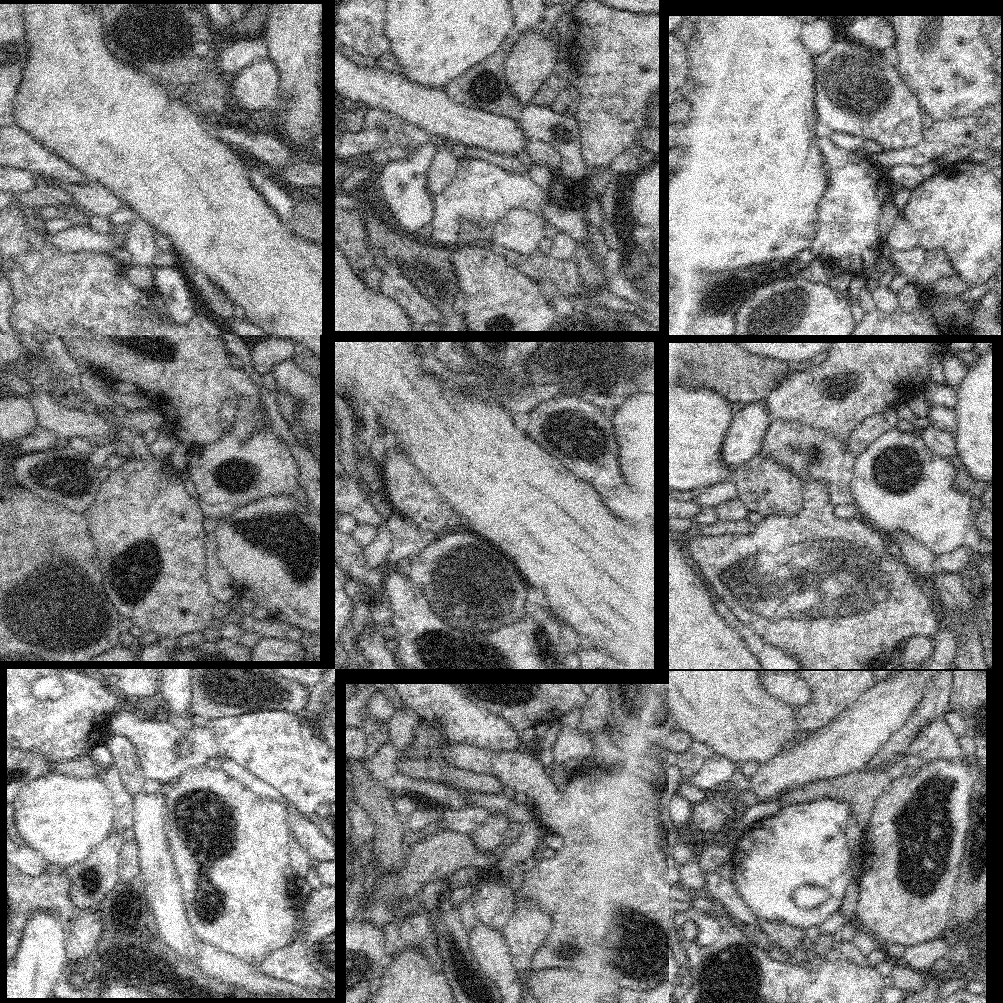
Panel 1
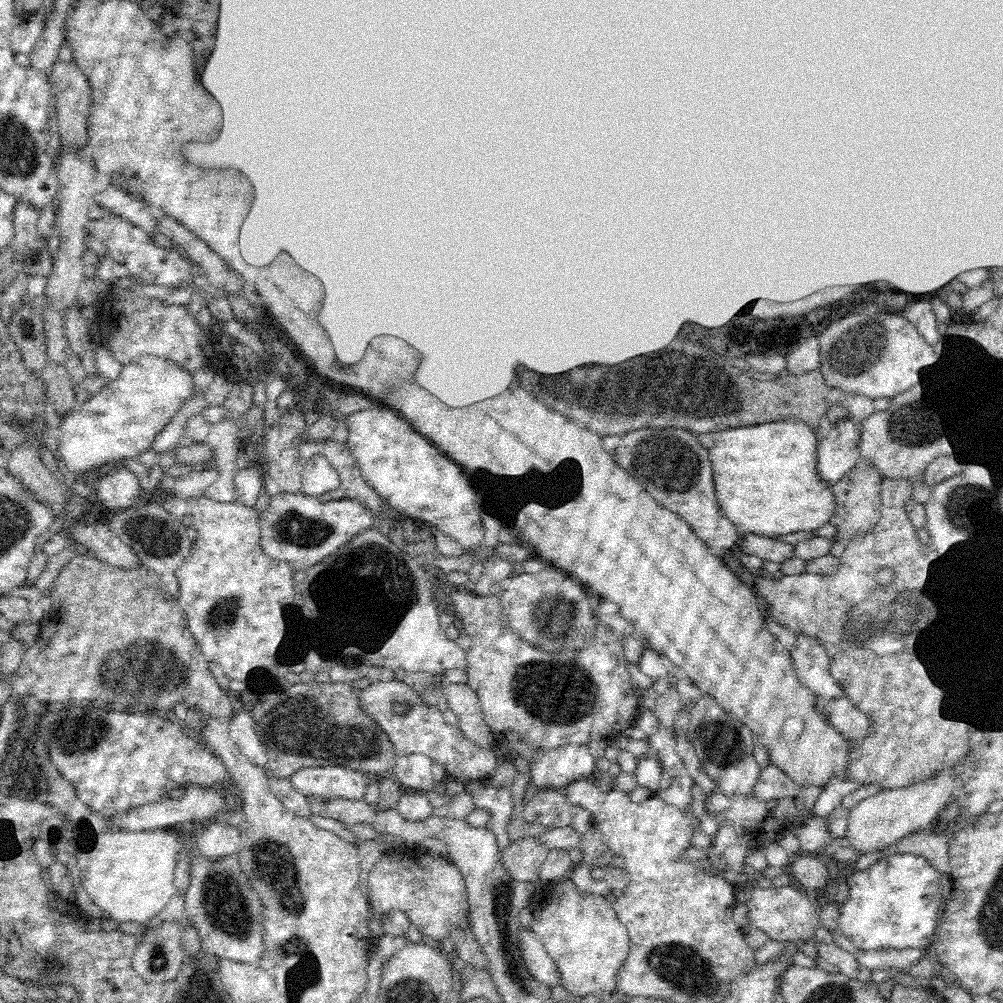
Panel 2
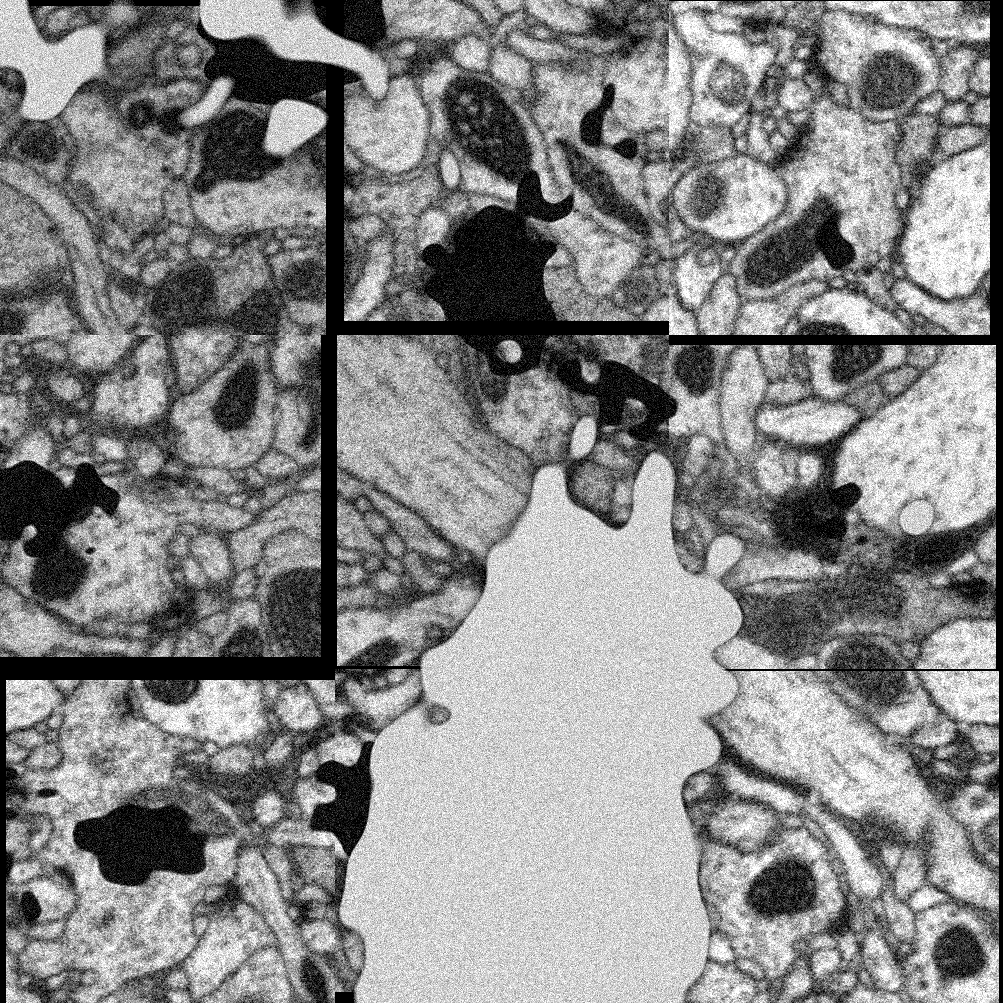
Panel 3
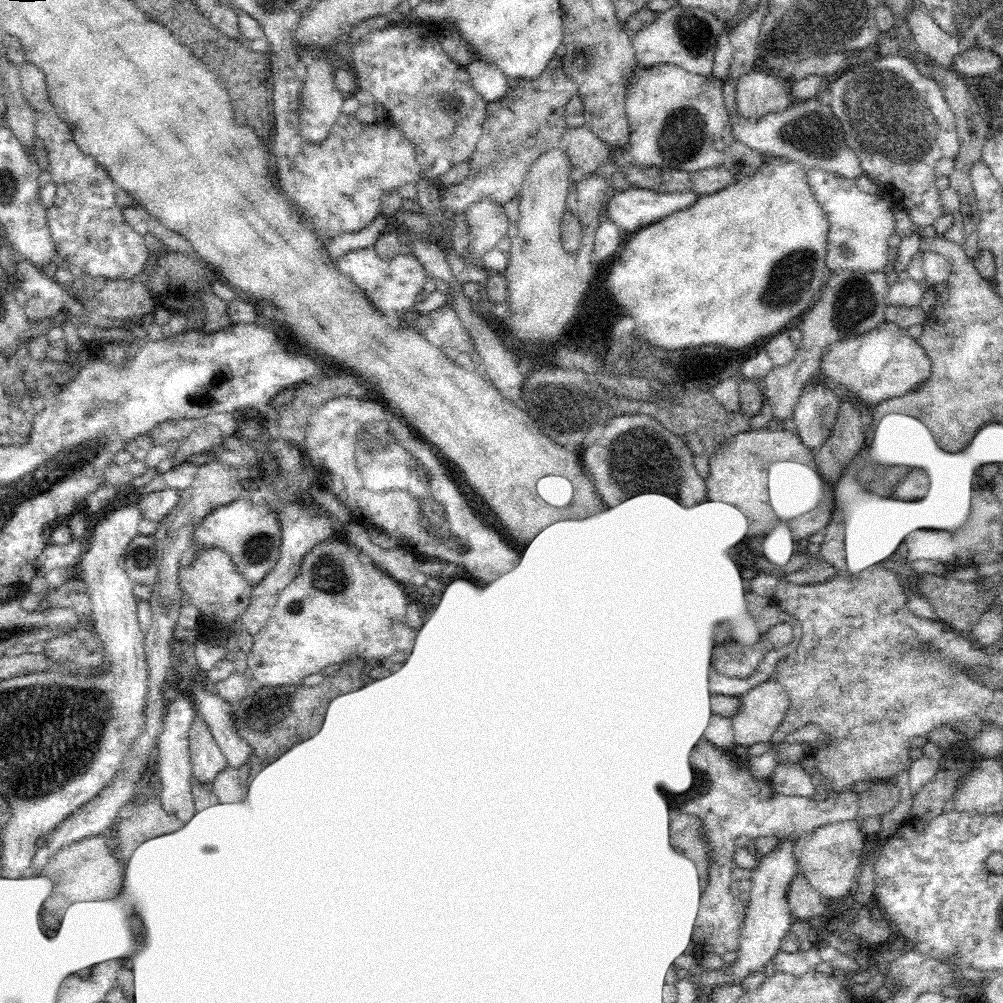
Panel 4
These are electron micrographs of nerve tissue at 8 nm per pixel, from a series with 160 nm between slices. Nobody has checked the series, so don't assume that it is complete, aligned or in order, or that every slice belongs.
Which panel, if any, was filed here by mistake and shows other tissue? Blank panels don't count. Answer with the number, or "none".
none

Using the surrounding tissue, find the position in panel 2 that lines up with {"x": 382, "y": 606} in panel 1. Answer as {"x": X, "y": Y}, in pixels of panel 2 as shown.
{"x": 471, "y": 645}

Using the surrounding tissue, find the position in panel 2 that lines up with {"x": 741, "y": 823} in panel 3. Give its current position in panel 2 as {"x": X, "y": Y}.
{"x": 526, "y": 600}

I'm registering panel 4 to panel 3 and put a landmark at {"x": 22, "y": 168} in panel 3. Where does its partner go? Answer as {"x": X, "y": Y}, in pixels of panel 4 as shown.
{"x": 115, "y": 575}

